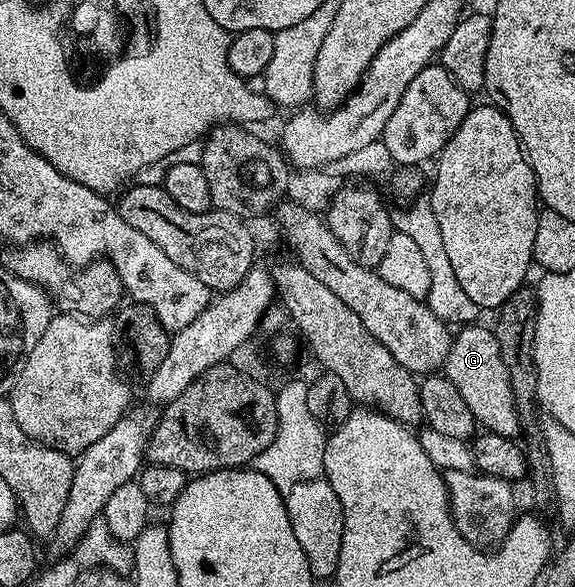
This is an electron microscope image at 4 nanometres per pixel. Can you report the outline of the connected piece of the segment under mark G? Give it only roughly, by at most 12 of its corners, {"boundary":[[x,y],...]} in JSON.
{"boundary":[[464,325],[443,375],[484,431],[516,437],[511,378],[492,327]]}

